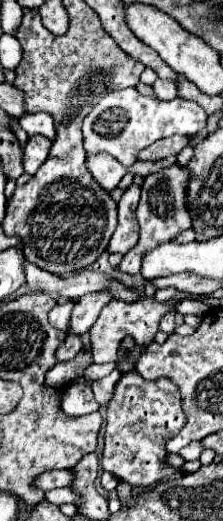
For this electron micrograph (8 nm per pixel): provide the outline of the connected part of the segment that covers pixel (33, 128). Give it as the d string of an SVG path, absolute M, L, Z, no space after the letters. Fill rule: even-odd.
M25 114L21 120L21 126L27 130L29 136L33 134L43 134L47 138L55 138L55 122L53 122L53 116L51 114Z

